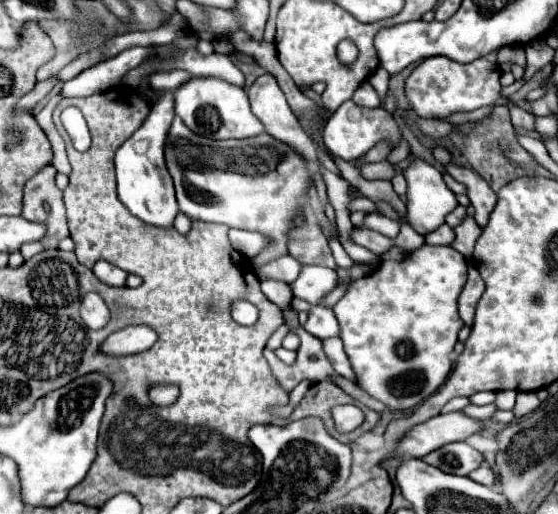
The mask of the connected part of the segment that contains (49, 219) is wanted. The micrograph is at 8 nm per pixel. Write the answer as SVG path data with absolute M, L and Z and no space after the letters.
M45 165L35 177L31 177L27 181L27 185L23 189L23 201L25 203L23 203L23 213L21 215L27 217L27 219L31 219L31 221L35 221L35 223L47 225L47 233L45 233L43 239L31 241L31 243L23 245L21 253L23 253L25 259L31 259L33 255L37 255L37 253L41 253L45 249L57 249L57 243L69 235L69 231L67 231L67 219L65 219L63 193L55 185L55 175L57 175L57 171L51 165Z

